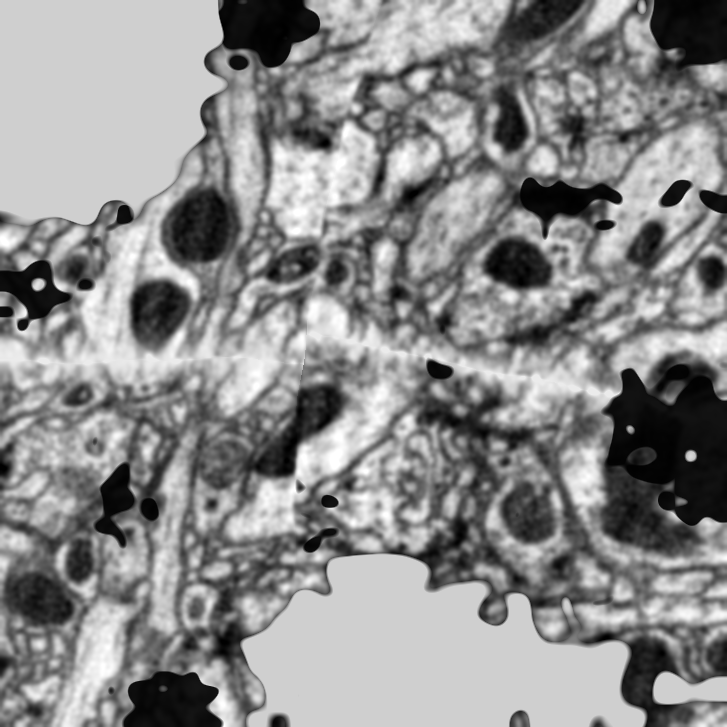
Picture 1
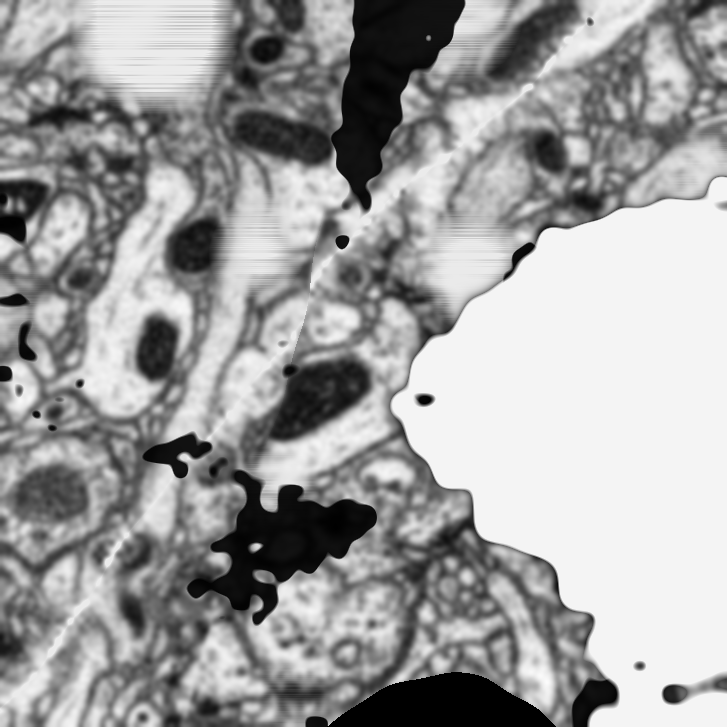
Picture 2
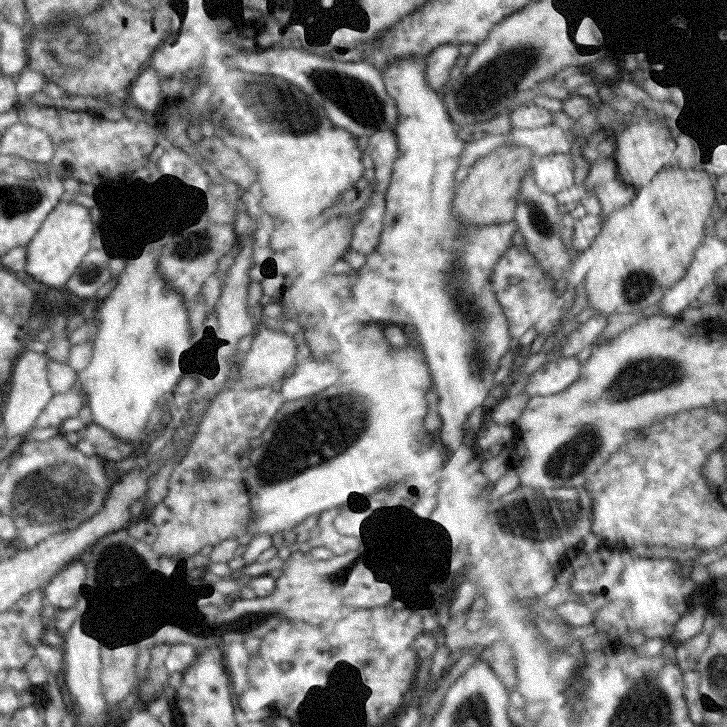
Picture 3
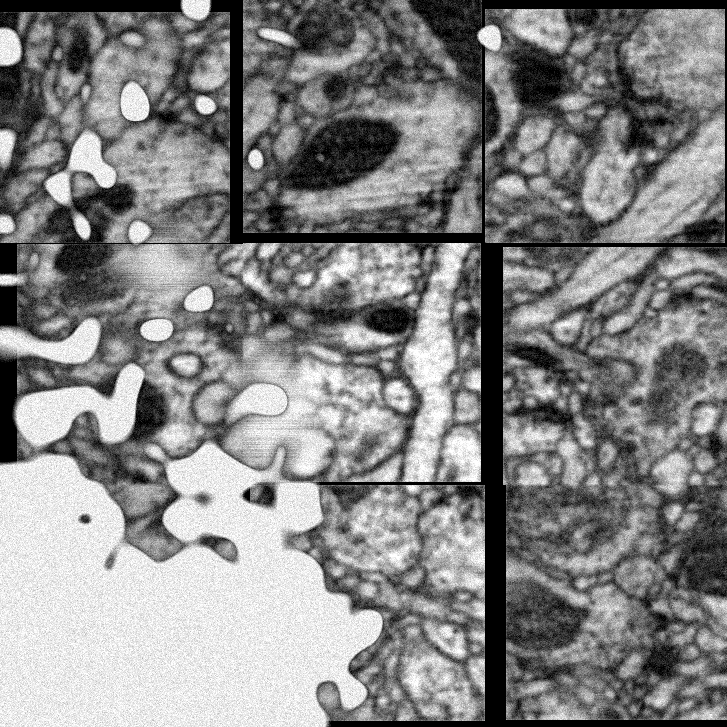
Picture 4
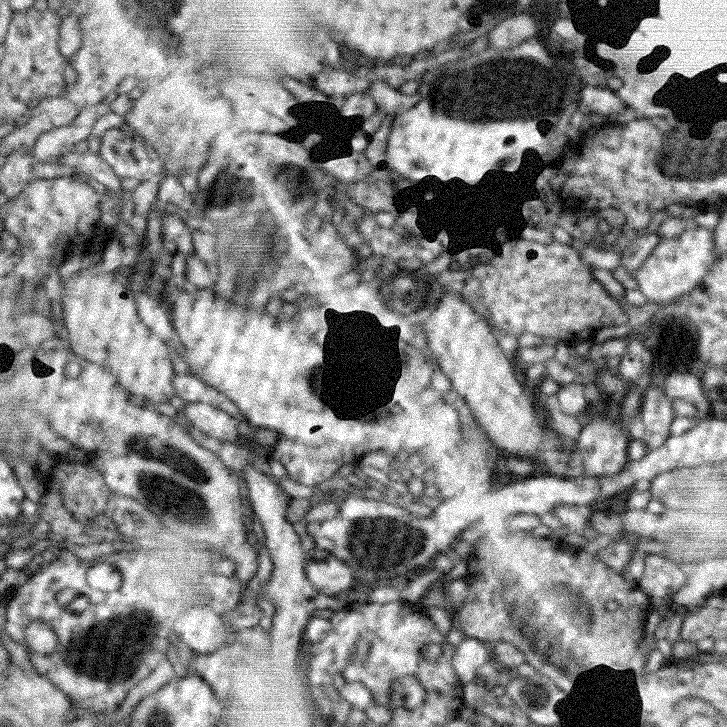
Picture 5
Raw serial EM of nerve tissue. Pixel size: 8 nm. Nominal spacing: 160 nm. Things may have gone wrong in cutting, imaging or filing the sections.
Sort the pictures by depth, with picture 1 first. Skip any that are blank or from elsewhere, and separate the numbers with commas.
1, 2, 3, 4, 5

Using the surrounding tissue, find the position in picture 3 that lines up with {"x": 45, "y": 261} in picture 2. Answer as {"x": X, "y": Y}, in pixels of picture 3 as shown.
{"x": 51, "y": 257}

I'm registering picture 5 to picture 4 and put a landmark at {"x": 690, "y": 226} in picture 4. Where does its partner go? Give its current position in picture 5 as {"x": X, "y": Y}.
{"x": 523, "y": 467}

